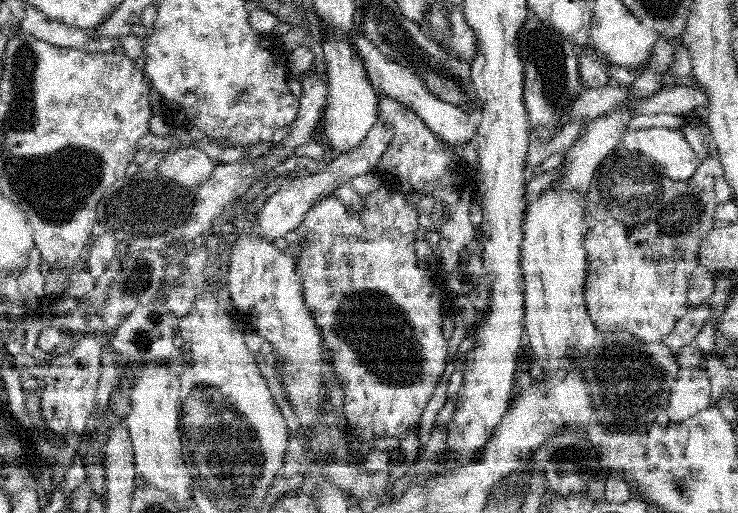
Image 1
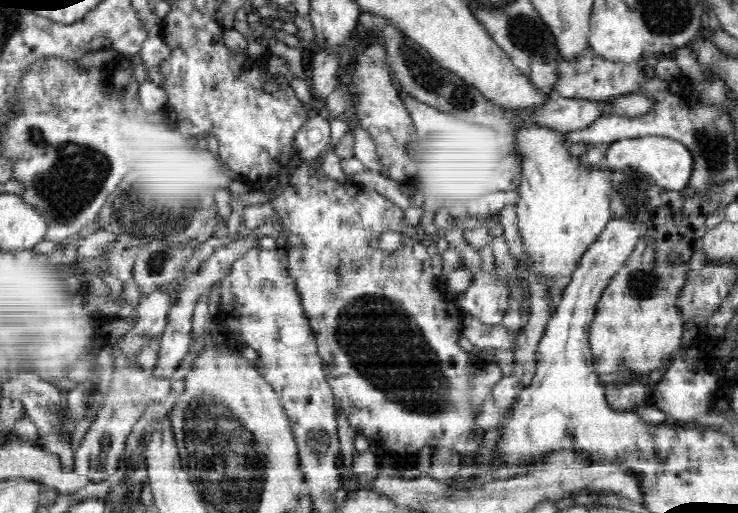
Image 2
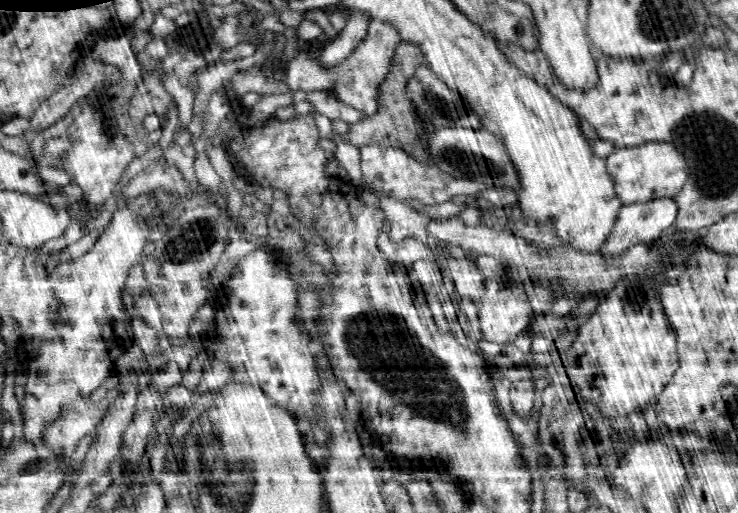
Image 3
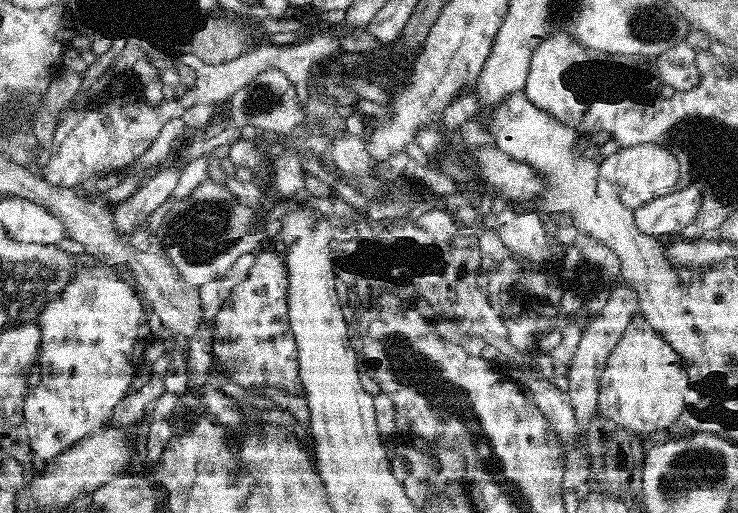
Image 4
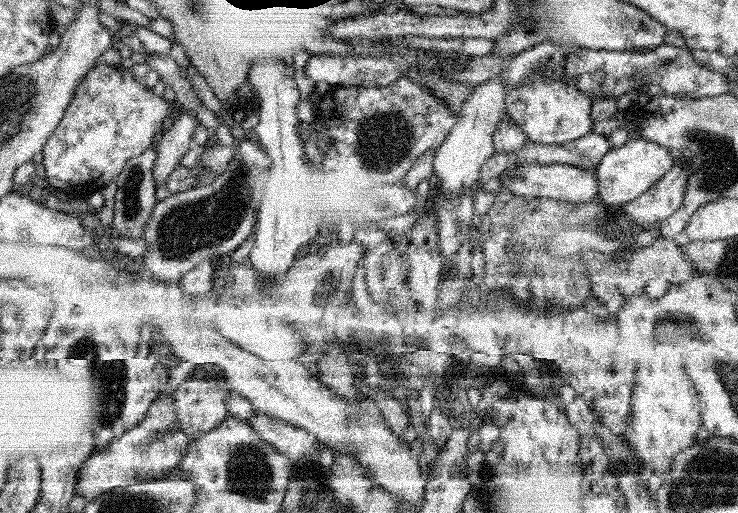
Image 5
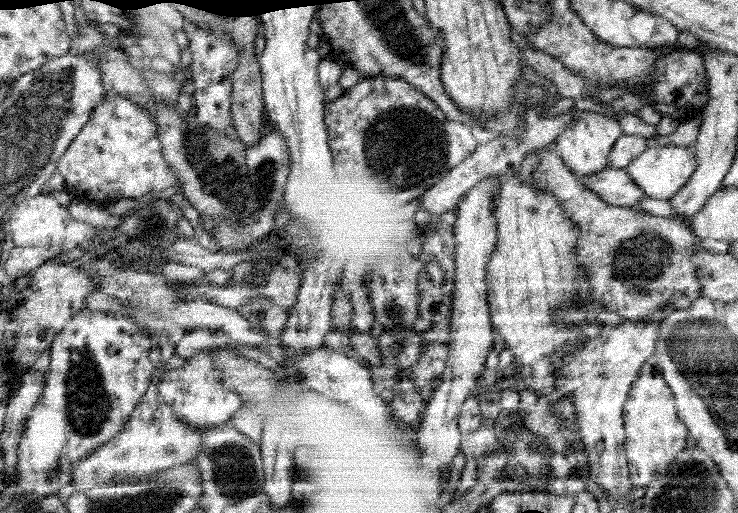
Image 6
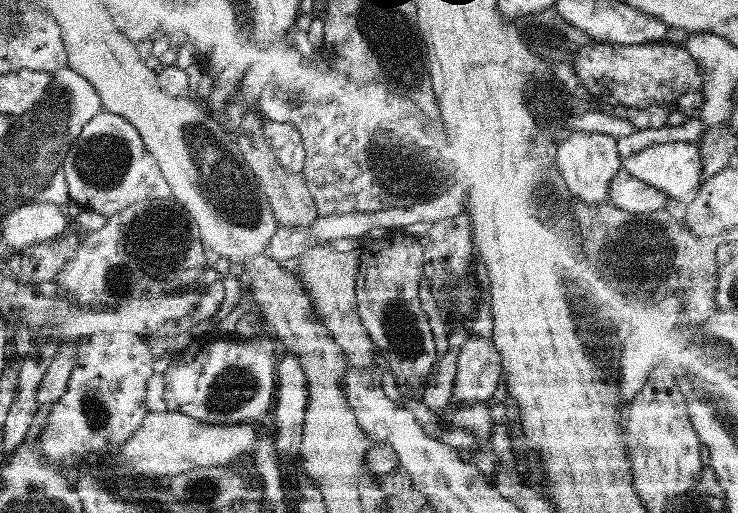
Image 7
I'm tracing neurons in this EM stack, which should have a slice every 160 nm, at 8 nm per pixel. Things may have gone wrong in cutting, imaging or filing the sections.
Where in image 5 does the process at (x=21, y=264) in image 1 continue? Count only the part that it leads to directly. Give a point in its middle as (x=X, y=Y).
(x=16, y=219)

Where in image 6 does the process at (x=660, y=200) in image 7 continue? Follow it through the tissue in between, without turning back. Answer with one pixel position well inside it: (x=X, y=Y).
(x=614, y=185)

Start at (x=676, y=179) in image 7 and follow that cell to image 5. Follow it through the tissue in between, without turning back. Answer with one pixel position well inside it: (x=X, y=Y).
(x=626, y=173)

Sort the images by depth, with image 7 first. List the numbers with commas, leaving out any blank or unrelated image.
7, 6, 5, 4, 3, 2, 1

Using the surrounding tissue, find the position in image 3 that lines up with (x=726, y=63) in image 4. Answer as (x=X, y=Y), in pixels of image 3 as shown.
(x=736, y=62)

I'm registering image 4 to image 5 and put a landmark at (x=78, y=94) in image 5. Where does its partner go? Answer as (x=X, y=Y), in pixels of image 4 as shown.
(x=89, y=95)

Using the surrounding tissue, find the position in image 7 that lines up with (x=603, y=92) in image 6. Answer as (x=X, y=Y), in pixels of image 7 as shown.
(x=598, y=89)

